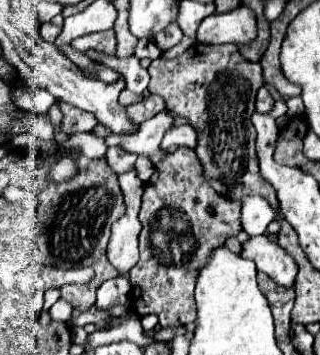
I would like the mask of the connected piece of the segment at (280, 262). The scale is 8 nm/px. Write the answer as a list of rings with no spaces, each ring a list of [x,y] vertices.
[[[267,234],[251,236],[241,250],[243,258],[251,258],[257,264],[259,272],[265,272],[281,286],[293,286],[297,276],[297,264],[285,250],[271,240]]]

